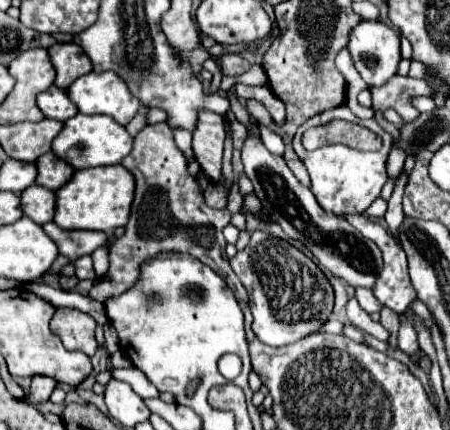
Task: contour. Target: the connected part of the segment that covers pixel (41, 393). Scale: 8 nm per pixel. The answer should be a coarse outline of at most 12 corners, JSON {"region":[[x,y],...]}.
{"region":[[34,376],[22,398],[34,406],[48,402],[56,388],[54,378]]}

